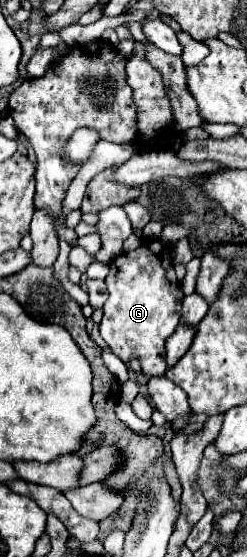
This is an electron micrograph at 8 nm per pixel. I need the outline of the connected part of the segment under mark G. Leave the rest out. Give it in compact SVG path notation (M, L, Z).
M142 243L138 249L118 255L108 267L110 273L105 283L110 297L104 303L104 317L100 321L102 339L124 363L138 359L146 375L162 375L166 371L164 343L180 323L184 297L170 251L154 251L148 243Z

